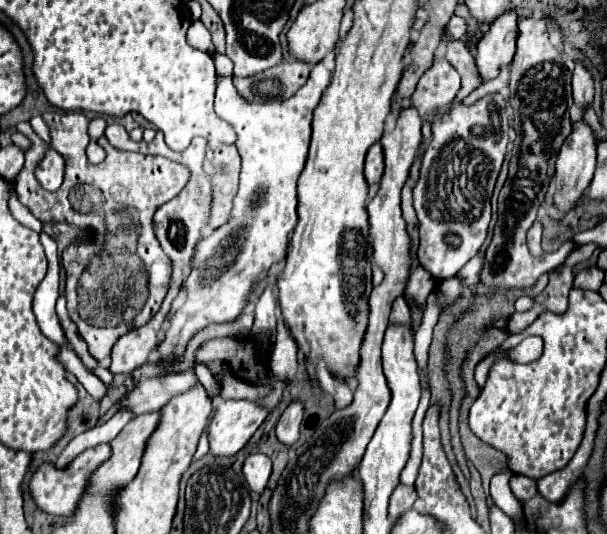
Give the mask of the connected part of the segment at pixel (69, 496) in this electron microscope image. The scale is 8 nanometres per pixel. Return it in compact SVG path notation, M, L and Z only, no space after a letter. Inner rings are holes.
M100 443L92 449L86 449L82 451L72 463L68 463L64 469L56 469L54 465L50 463L44 463L32 477L30 481L30 493L36 501L36 505L50 513L50 515L58 515L58 517L72 517L76 513L76 507L78 507L78 501L82 499L86 487L88 487L88 481L90 481L90 475L100 467L100 463L108 461L110 459L110 445L108 443Z

